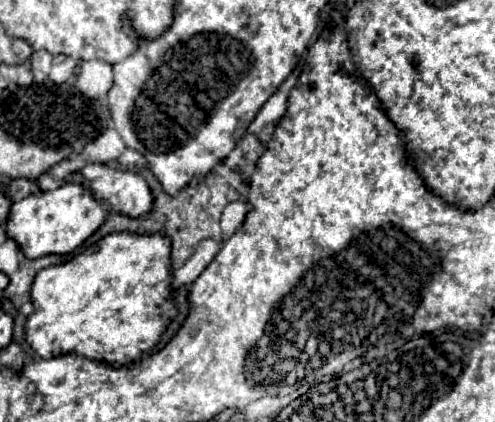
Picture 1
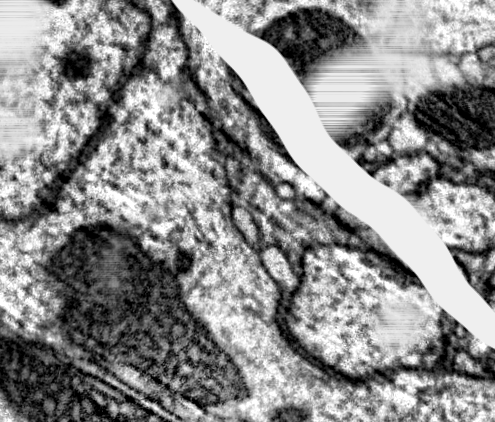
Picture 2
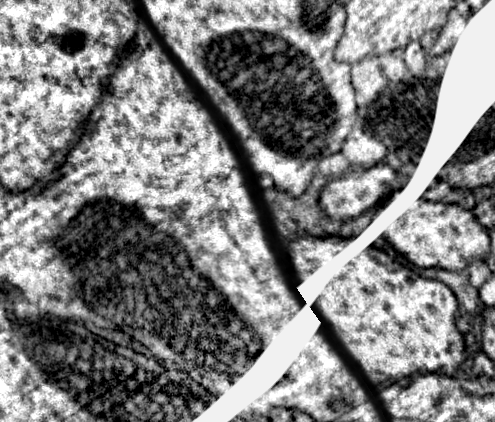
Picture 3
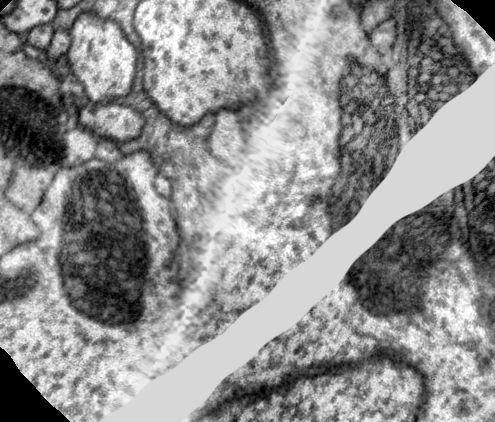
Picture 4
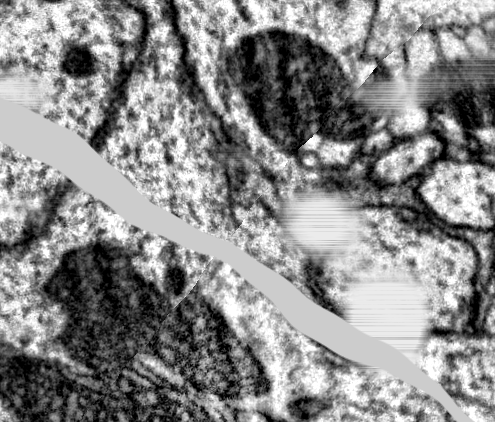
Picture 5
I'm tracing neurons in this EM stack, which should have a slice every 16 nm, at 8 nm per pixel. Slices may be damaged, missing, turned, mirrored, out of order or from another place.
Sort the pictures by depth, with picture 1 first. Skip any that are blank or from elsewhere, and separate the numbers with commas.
1, 3, 4, 2, 5

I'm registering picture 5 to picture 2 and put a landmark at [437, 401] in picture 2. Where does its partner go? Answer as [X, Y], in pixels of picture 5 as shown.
[468, 367]

